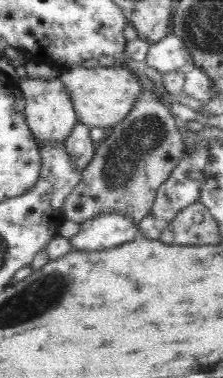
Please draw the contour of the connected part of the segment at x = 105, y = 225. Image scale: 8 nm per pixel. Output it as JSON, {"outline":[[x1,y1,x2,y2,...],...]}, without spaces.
{"outline":[[104,212,80,223,78,233,72,239,72,249,100,251,132,241,139,226,128,216,118,212]]}

